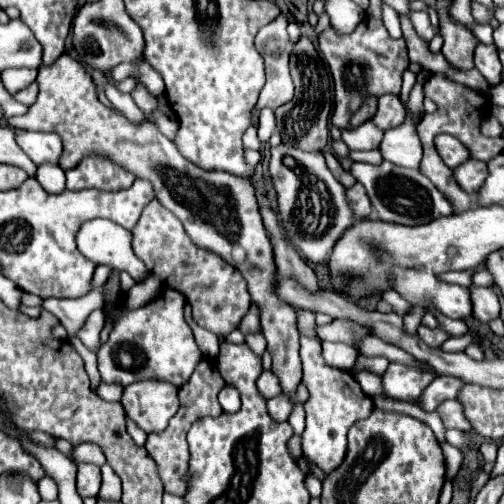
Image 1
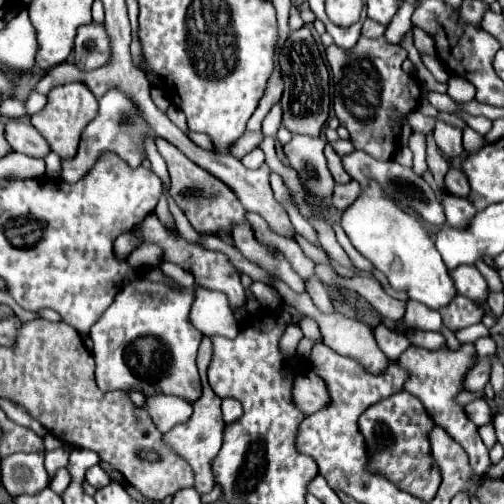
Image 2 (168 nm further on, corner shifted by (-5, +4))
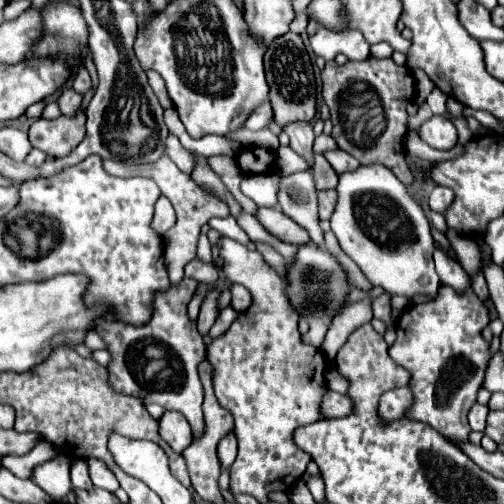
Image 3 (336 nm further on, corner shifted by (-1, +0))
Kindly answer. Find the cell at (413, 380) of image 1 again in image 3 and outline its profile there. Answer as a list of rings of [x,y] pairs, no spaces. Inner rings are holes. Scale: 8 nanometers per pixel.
[[[441,286],[441,296],[437,300],[427,304],[413,304],[409,306],[399,318],[397,318],[397,340],[389,348],[389,356],[395,364],[403,366],[411,372],[409,388],[413,392],[413,408],[405,414],[409,420],[425,422],[431,428],[435,428],[445,438],[455,438],[461,442],[467,442],[467,436],[471,432],[467,414],[469,408],[477,402],[477,392],[481,390],[485,368],[491,360],[489,342],[481,336],[481,330],[489,324],[489,308],[483,300],[475,296],[475,292],[469,288],[469,292],[453,292],[449,286]]]

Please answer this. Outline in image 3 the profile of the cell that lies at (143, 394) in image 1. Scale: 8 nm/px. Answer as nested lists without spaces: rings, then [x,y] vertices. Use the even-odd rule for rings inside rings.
[[[167,410],[159,420],[159,434],[177,454],[181,454],[193,442],[189,422],[185,420],[185,416],[181,416],[181,412],[173,410]]]

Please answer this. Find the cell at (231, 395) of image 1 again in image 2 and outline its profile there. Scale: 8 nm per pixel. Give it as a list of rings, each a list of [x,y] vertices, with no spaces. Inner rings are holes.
[[[225,398],[223,400],[223,420],[225,420],[225,424],[235,422],[241,414],[243,414],[243,410],[241,410],[241,402],[239,400],[233,400],[233,398]]]

